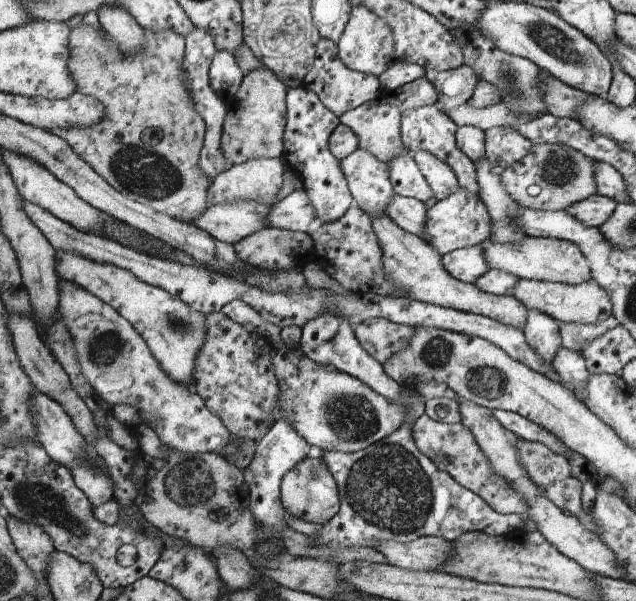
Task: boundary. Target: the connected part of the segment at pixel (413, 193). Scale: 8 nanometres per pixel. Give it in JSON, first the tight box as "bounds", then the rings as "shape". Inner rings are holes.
{"bounds":[388,146,433,202],"shape":[[[404,146],[403,151],[399,158],[392,159],[388,164],[395,193],[419,199],[421,202],[428,201],[433,196],[432,188],[420,173],[409,149]]]}

